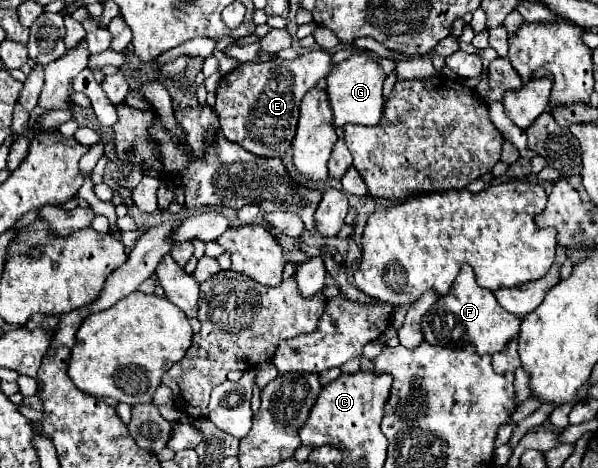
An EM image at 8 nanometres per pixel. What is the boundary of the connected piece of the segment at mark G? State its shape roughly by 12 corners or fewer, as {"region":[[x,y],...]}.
{"region":[[355,53],[327,77],[335,127],[377,125],[381,65]]}

